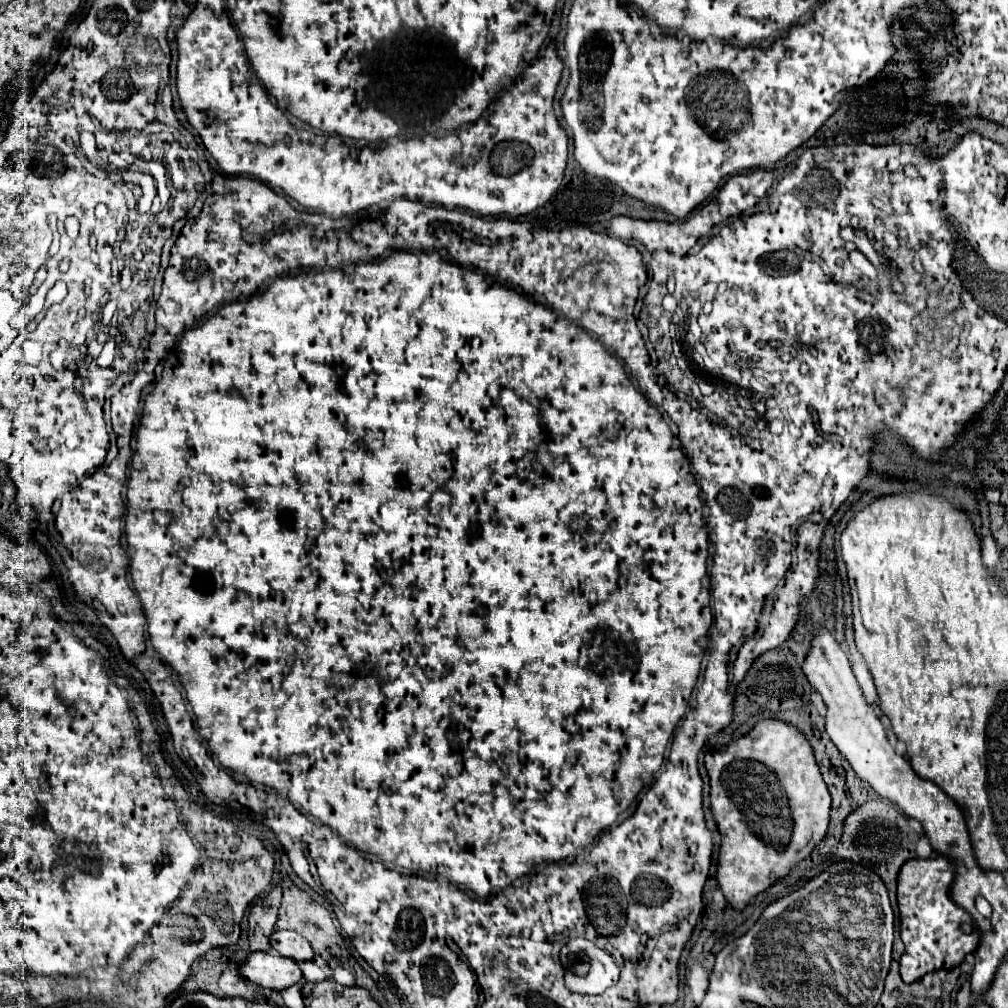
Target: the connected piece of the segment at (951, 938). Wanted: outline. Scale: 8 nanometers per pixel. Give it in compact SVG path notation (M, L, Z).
M942 854L936 858L912 858L898 874L900 936L906 952L900 958L900 976L904 982L916 982L926 972L958 966L966 954L972 954L980 942L980 930L972 916L954 904L950 886L954 882L954 862Z

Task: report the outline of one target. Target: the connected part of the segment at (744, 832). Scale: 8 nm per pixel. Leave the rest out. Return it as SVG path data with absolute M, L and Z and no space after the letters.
M778 718L758 720L748 734L728 748L710 750L704 758L704 766L712 786L712 814L722 836L716 880L726 902L734 910L744 910L750 898L772 886L778 878L784 878L790 868L804 860L824 838L830 822L830 794L806 736L794 724Z

